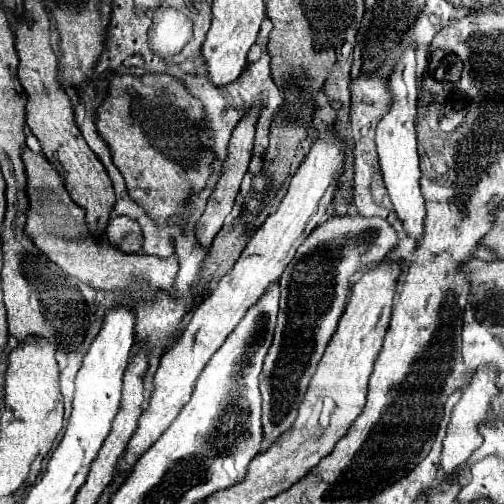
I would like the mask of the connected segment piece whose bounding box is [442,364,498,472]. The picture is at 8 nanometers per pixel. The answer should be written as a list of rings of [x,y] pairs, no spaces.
[[[490,364],[480,366],[474,380],[464,388],[460,402],[454,406],[448,434],[444,438],[444,450],[442,450],[442,468],[446,472],[454,472],[458,466],[462,466],[470,458],[470,454],[482,444],[482,436],[478,434],[478,422],[486,418],[486,412],[490,408],[490,398],[498,392],[498,388],[494,386],[494,376],[496,376],[494,366]]]

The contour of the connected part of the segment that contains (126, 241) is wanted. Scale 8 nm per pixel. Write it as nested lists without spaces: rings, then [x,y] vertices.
[[[116,216],[110,220],[106,238],[108,238],[110,246],[114,246],[116,250],[120,250],[124,254],[128,254],[128,252],[138,254],[142,250],[143,237],[140,226],[138,222],[130,220],[126,216]]]

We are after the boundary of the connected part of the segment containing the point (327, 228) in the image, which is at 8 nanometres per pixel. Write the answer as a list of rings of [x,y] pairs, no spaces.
[[[332,216],[320,224],[298,248],[294,260],[288,264],[280,278],[280,312],[274,342],[264,360],[264,370],[260,374],[262,392],[262,424],[264,438],[274,442],[298,416],[298,404],[302,402],[308,382],[316,372],[316,366],[326,350],[326,262],[330,262],[330,274],[334,274],[334,262],[382,262],[398,244],[396,230],[384,218],[364,218],[364,216]]]

